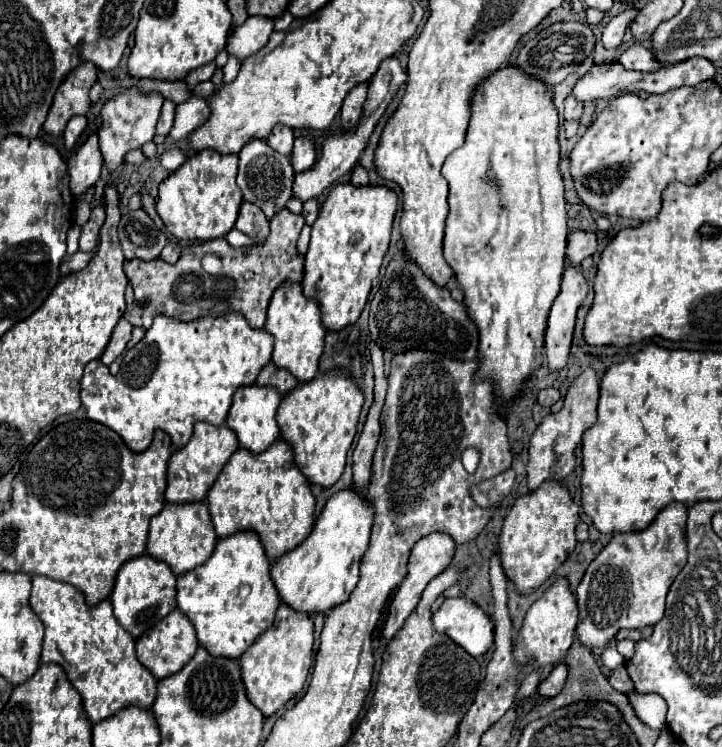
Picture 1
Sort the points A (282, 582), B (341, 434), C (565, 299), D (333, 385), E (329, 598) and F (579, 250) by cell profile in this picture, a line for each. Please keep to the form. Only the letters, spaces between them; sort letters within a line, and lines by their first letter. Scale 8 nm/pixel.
A E
B D
C
F

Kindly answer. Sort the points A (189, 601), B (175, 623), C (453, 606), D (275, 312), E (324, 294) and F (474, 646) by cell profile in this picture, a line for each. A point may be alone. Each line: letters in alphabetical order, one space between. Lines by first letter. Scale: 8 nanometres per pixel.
A
B
C F
D
E

